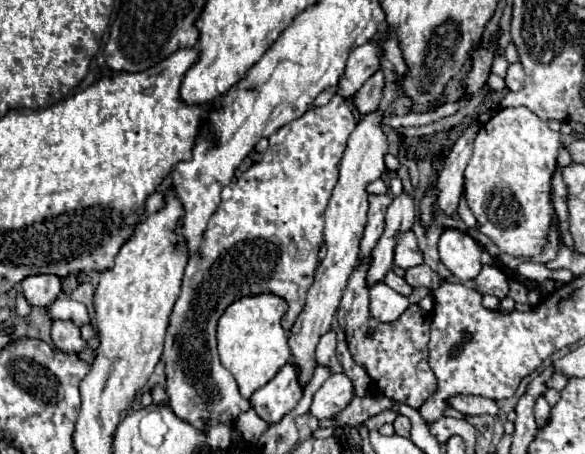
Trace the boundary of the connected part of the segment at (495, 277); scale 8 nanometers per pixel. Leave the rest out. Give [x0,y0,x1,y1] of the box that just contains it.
[474,266,510,300]

